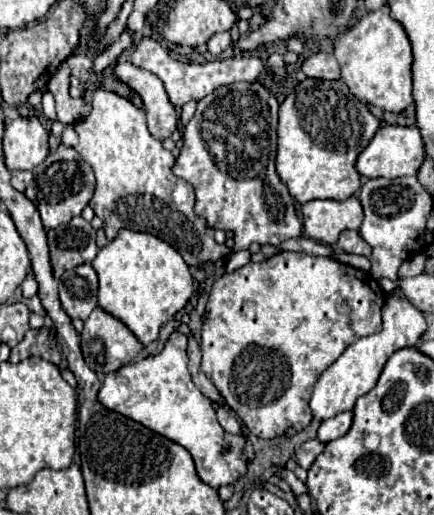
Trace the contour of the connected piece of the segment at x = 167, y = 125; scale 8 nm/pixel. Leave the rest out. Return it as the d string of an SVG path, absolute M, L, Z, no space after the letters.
M122 61L114 67L114 73L120 81L130 85L144 101L144 111L148 117L148 131L164 141L178 129L178 115L176 107L172 107L162 81L152 75L150 71L144 71L130 61Z

